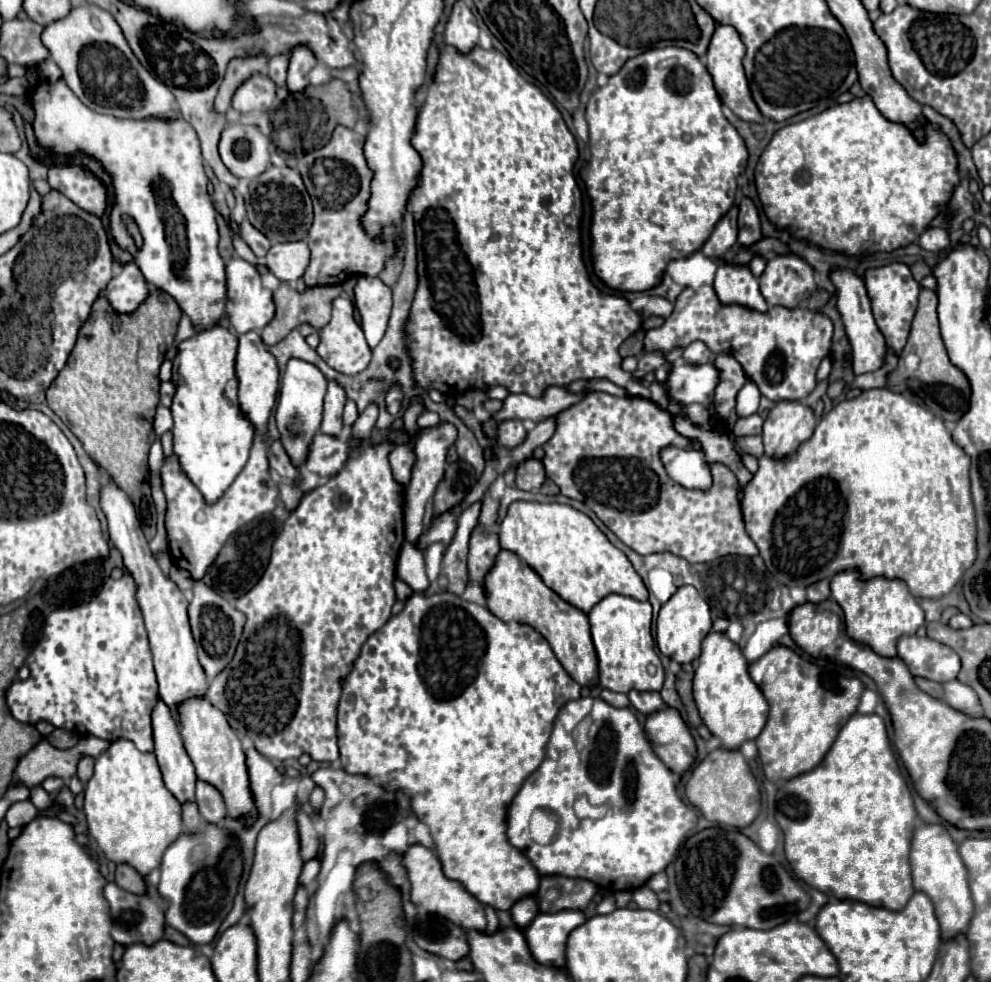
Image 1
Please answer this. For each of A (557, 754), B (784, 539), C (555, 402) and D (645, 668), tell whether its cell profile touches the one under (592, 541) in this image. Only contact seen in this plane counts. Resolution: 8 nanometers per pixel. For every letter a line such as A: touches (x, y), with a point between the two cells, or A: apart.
A: apart
B: apart
C: apart
D: touches (616, 593)

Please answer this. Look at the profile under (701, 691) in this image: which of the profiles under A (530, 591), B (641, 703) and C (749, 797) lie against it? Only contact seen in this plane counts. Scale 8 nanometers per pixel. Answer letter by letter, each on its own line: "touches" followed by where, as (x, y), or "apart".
A: apart
B: apart
C: touches (728, 749)

